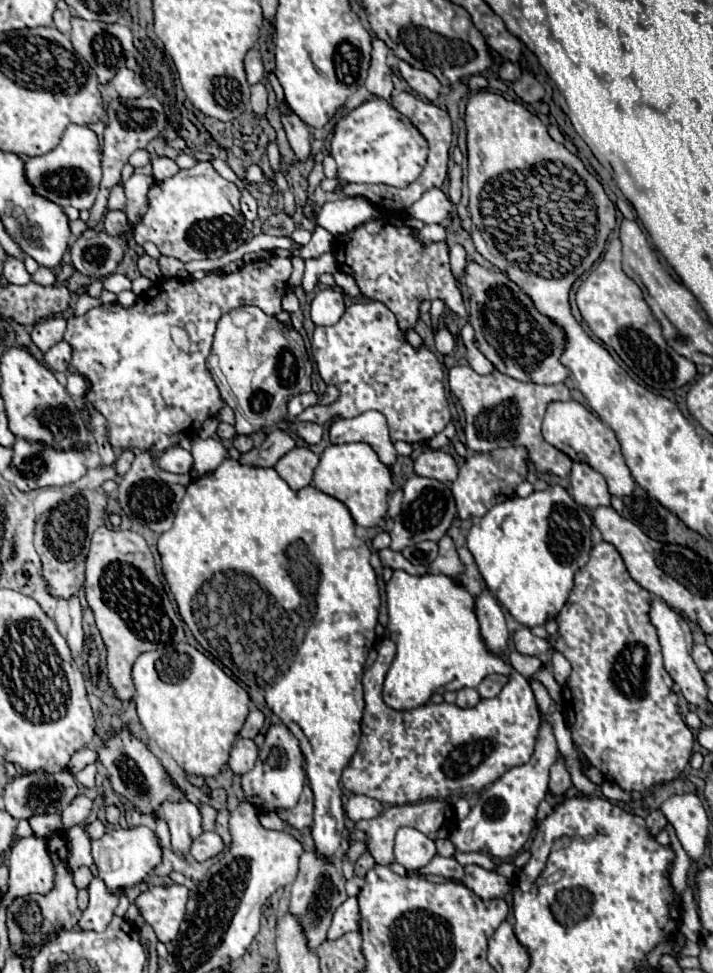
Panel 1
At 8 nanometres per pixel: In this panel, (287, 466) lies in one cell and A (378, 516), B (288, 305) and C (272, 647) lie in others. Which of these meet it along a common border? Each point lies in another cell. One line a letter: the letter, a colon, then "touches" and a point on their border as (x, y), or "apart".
A: touches (313, 470)
B: apart
C: touches (287, 482)

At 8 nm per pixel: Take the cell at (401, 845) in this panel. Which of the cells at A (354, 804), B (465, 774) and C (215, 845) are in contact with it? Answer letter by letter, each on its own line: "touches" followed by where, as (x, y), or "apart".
A: apart
B: apart
C: apart

